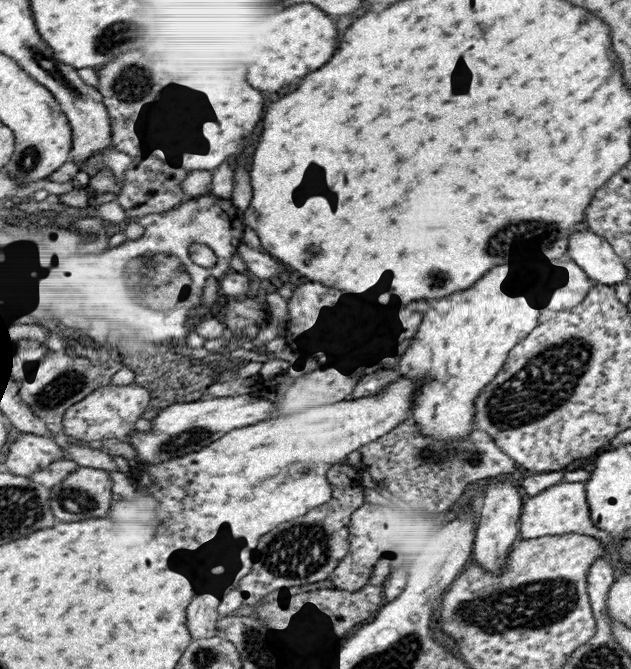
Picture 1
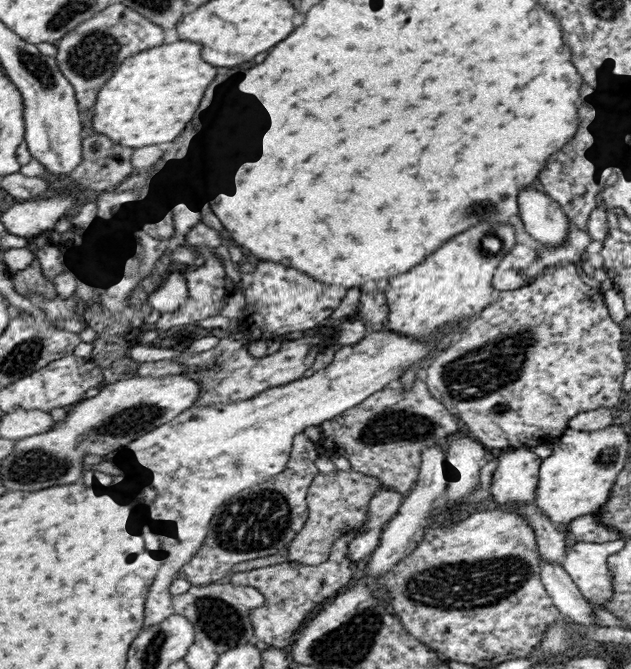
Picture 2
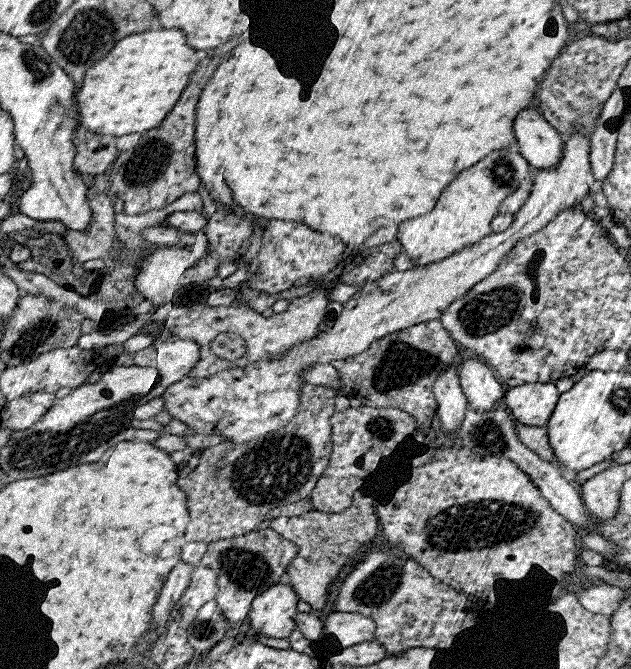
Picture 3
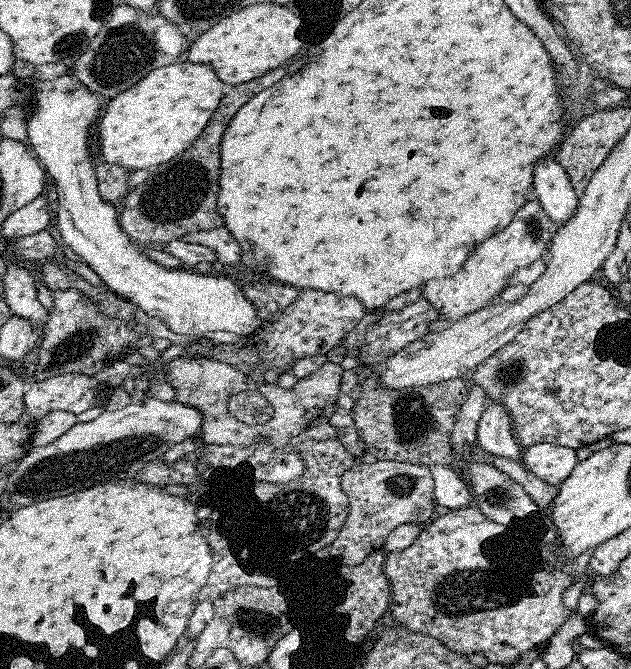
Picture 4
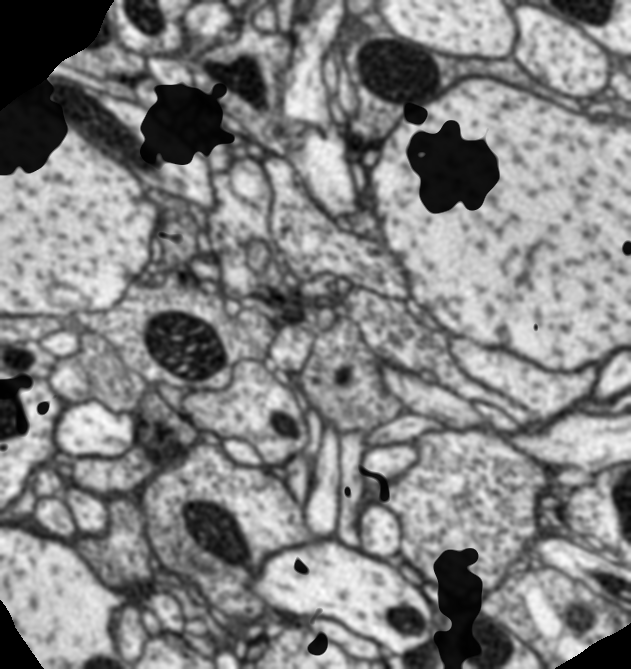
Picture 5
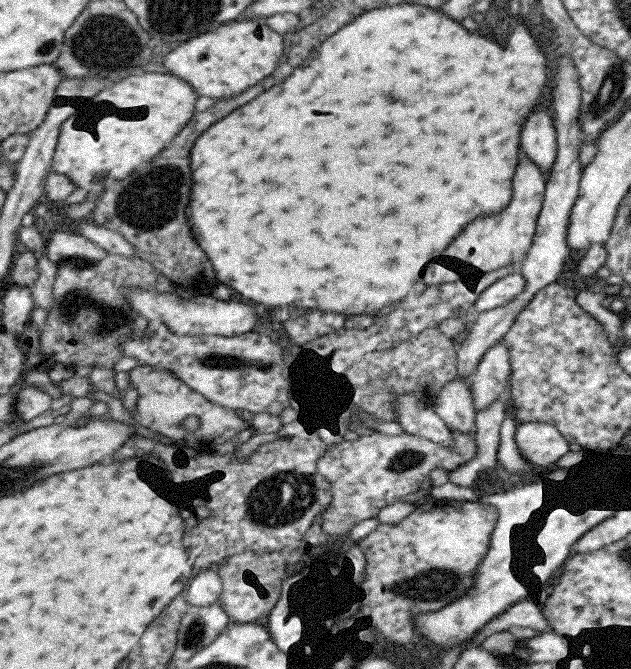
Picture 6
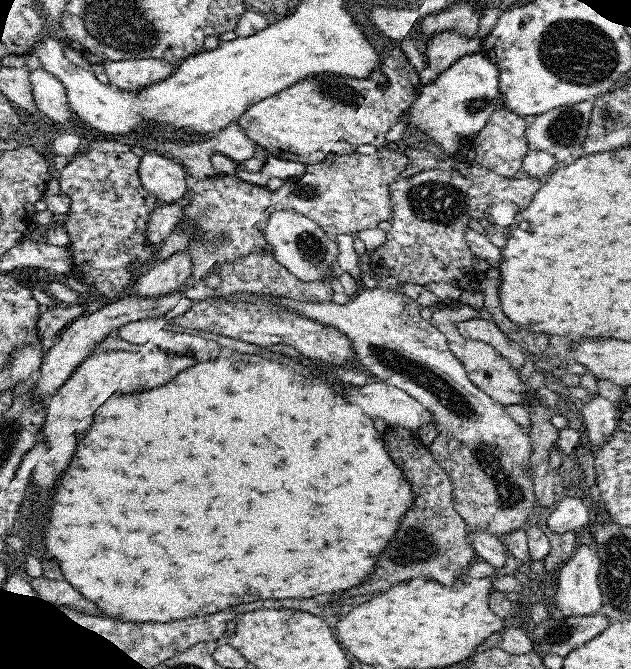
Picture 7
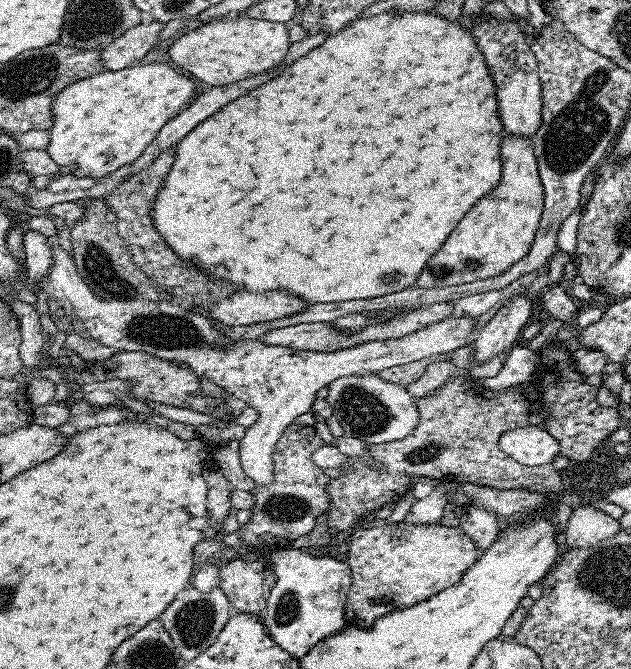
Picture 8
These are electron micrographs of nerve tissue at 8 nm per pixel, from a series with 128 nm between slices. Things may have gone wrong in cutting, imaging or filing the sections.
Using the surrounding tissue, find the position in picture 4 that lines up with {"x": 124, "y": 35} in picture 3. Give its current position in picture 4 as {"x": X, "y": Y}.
{"x": 158, "y": 64}

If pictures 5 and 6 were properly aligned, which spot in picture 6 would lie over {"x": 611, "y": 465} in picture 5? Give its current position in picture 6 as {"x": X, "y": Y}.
{"x": 616, "y": 219}

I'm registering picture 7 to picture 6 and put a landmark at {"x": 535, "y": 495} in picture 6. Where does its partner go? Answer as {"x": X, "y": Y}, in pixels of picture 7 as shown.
{"x": 189, "y": 127}

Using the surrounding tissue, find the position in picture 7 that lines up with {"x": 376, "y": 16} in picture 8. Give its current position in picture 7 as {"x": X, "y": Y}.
{"x": 145, "y": 614}

